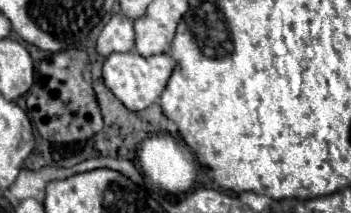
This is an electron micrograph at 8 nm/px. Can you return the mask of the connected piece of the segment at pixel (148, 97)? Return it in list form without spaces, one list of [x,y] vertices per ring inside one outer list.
[[[130,50],[130,52],[124,52],[124,54],[110,54],[108,60],[104,62],[102,76],[104,76],[104,84],[114,92],[114,96],[128,110],[140,112],[160,98],[174,66],[176,66],[176,60],[170,54],[156,54],[156,56],[144,58],[136,50]]]

